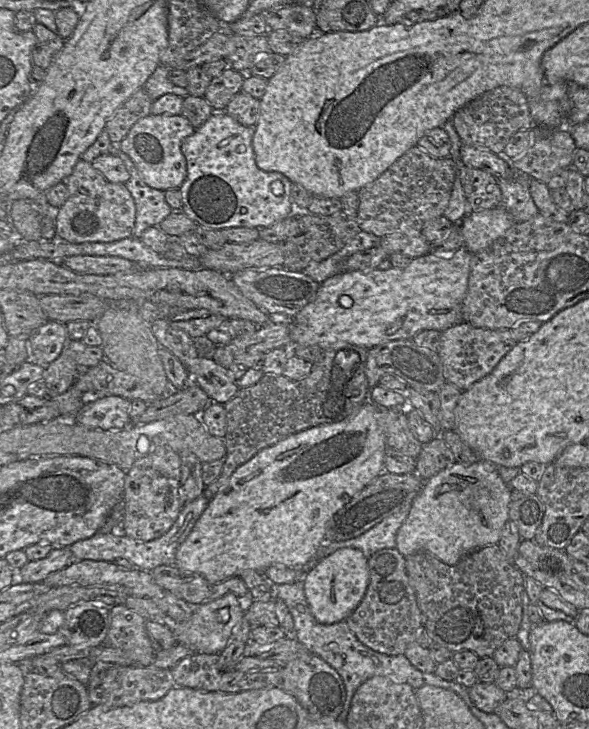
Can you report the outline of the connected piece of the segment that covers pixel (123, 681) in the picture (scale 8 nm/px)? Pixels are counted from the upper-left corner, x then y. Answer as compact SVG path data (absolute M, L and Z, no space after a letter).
M115 667L107 670L104 680L97 687L88 687L88 695L93 706L117 708L132 706L142 701L157 701L174 687L171 669L157 667Z

